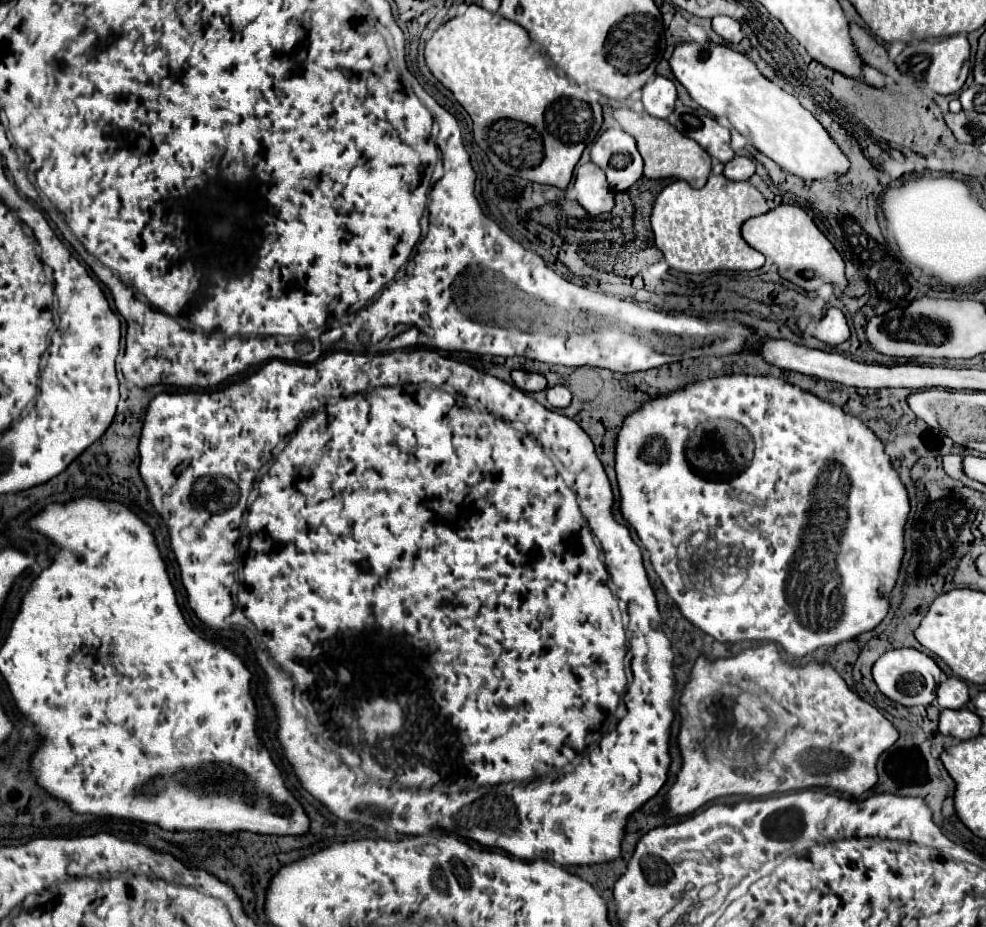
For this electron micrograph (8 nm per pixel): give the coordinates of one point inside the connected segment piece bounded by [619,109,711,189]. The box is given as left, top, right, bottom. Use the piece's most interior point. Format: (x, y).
(667, 153)

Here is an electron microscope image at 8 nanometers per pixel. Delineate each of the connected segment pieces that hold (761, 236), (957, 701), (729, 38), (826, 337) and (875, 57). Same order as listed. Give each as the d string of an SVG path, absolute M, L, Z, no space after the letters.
M779 205L765 215L751 217L743 223L741 235L753 249L761 251L779 267L779 275L783 279L799 285L805 291L815 291L823 283L831 283L837 287L847 285L845 261L801 207Z
M949 677L937 689L937 703L941 709L961 709L965 707L967 701L969 701L967 683L957 677Z
M713 17L713 31L719 37L723 37L727 43L733 43L733 45L743 39L739 23L731 17Z
M831 307L829 313L825 313L825 317L817 323L815 337L827 345L839 345L851 337L851 331L849 331L849 325L845 321L845 315L831 313L831 311L839 311L839 309Z
M851 23L851 39L853 39L853 45L855 45L857 53L861 55L861 59L869 67L881 71L883 75L887 75L893 81L899 81L899 71L897 71L895 63L889 61L885 47L881 47L865 29Z

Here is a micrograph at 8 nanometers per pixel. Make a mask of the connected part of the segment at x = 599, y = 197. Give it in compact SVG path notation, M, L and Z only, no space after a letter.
M585 163L577 169L575 199L591 217L609 213L615 207L615 193L607 183L605 173L593 163Z

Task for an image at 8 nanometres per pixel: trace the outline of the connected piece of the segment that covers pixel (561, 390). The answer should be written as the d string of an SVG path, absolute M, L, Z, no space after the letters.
M555 385L555 387L549 387L547 389L547 401L557 407L557 409L563 409L571 403L571 391L563 385Z

